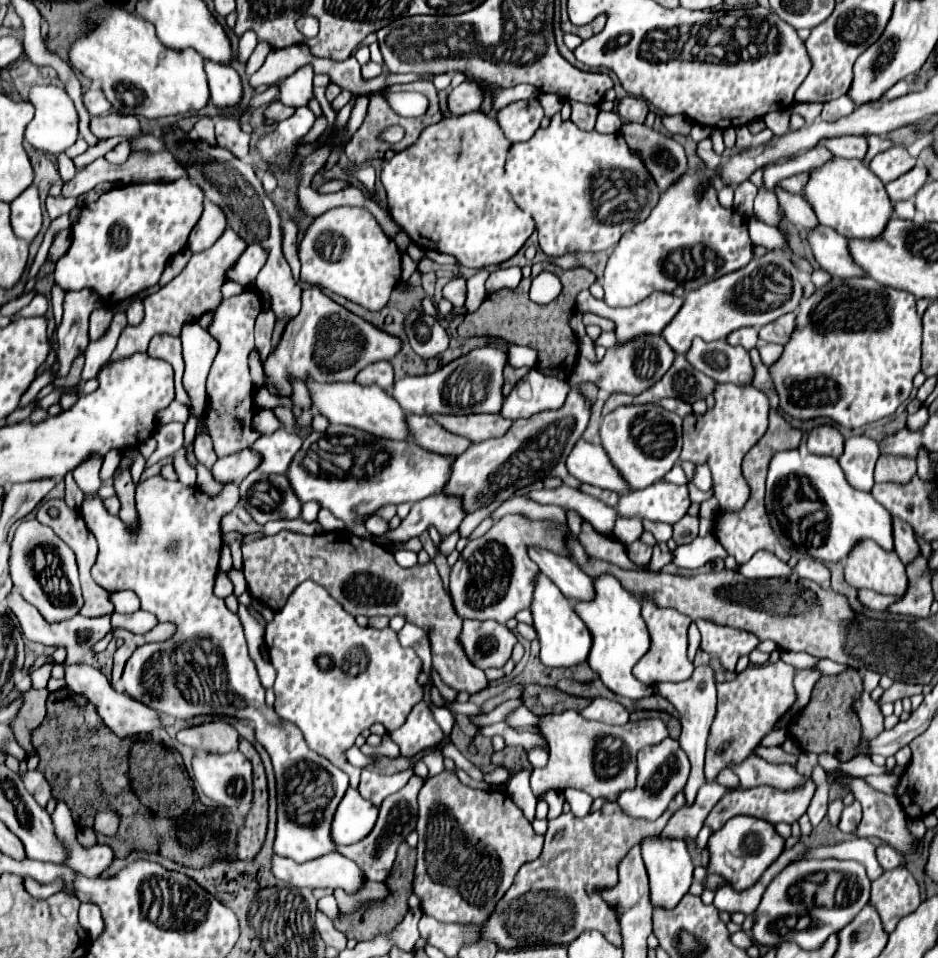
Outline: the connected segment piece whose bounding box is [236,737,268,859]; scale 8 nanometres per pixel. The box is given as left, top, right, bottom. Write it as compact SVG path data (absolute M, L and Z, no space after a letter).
M244 737L238 739L238 751L252 763L254 767L254 799L252 807L246 815L244 825L238 829L236 835L236 855L238 859L252 859L266 837L266 823L268 823L268 791L266 791L266 775L260 761L260 755Z

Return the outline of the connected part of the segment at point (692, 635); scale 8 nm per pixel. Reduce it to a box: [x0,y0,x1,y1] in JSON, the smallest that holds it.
[688,622,700,661]

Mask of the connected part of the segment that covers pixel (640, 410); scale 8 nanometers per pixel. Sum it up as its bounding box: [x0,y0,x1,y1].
[600,403,682,489]

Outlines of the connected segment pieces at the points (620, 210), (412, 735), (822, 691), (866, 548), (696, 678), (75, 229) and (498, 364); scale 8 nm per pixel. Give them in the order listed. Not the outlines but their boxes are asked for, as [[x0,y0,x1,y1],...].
[[506,113,660,257],[390,701,444,757],[788,668,863,761],[844,539,908,595],[656,665,716,805],[56,177,202,305],[392,347,508,415]]

